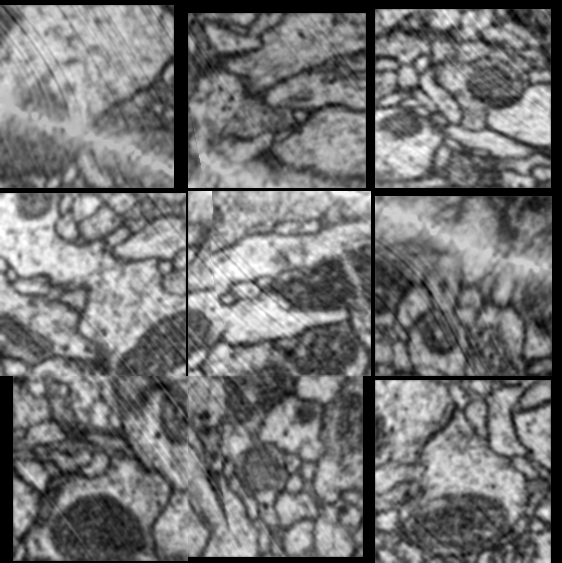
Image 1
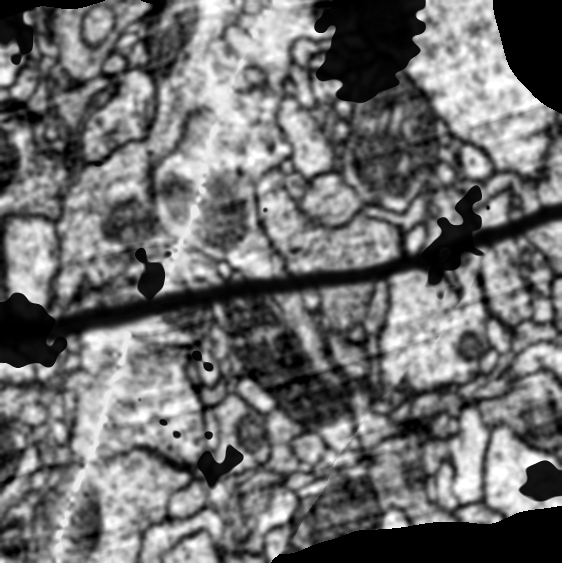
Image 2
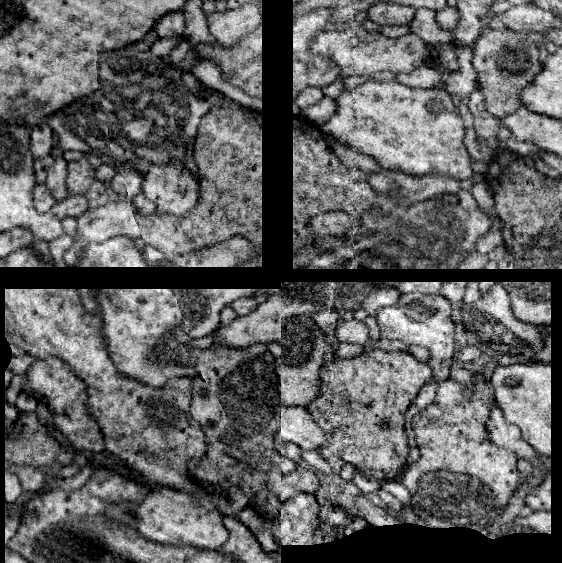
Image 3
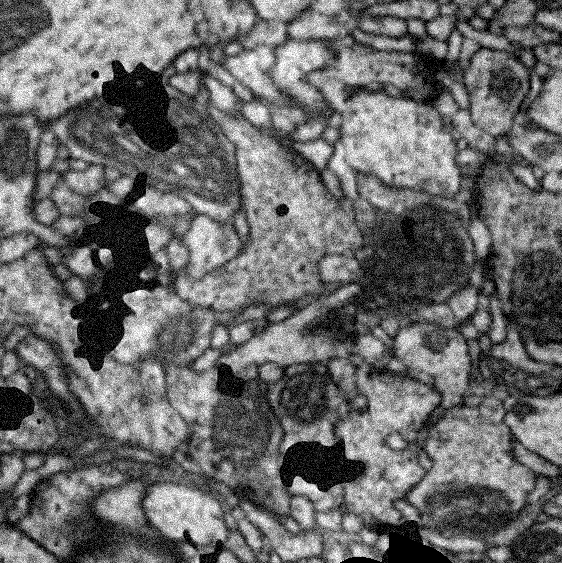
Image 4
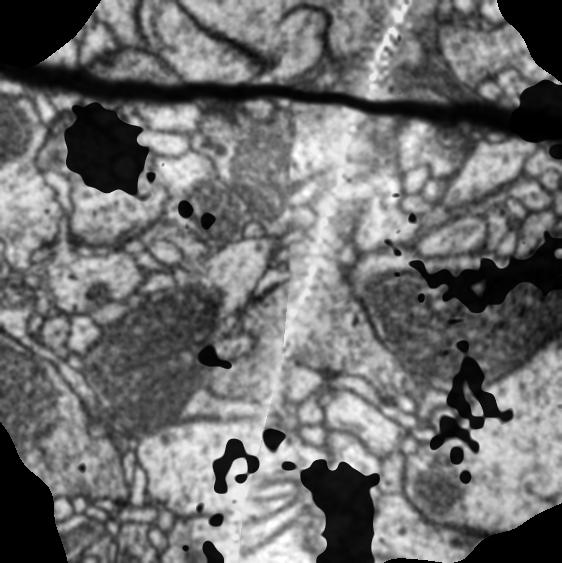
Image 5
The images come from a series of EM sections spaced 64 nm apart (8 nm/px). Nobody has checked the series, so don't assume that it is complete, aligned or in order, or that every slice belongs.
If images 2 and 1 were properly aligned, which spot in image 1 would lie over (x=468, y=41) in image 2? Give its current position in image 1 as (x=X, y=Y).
(x=77, y=35)

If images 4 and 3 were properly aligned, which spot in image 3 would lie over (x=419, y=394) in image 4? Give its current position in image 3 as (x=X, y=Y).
(x=407, y=370)

